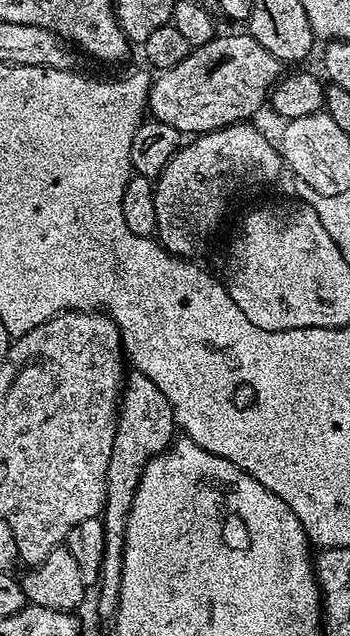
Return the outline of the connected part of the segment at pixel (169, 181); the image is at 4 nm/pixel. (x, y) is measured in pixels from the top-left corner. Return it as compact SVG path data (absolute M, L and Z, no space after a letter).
M236 123L190 139L178 148L171 162L167 162L161 175L156 177L153 189L157 219L155 236L161 247L173 256L196 257L213 227L220 222L229 204L229 195L240 184L248 180L261 184L283 172L281 154L274 141L272 144L254 124Z

